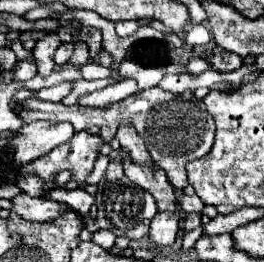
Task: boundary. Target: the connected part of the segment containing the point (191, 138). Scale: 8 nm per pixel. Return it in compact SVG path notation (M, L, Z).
M153 87L147 91L139 91L131 95L125 101L107 105L107 107L81 107L81 105L71 105L65 107L63 103L47 103L39 99L29 99L25 101L25 107L19 113L23 123L31 123L37 119L51 119L51 121L69 121L77 131L87 131L91 135L103 135L103 139L109 143L115 135L115 119L127 117L135 125L137 133L143 137L147 151L157 167L161 167L169 179L169 183L177 189L183 189L187 185L187 175L185 175L185 165L189 161L201 159L213 145L215 137L215 121L207 113L205 103L193 95L193 91L185 91L181 95L163 91L161 87Z

